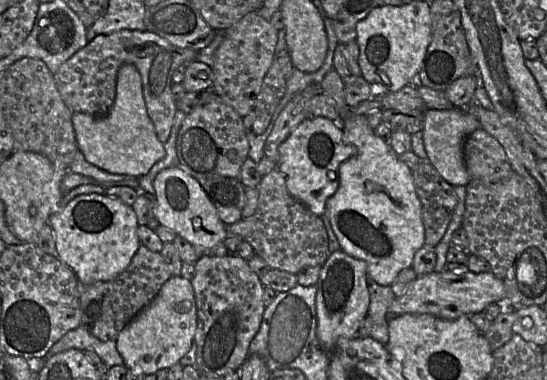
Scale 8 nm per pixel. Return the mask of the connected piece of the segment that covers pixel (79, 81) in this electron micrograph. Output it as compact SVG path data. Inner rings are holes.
M120 30L98 35L78 50L53 74L55 85L67 107L73 112L104 116L112 108L116 96L117 73L124 64L133 64L142 79L143 96L158 139L167 142L177 112L172 92L173 72L181 65L196 60L198 51L179 48L148 30Z

